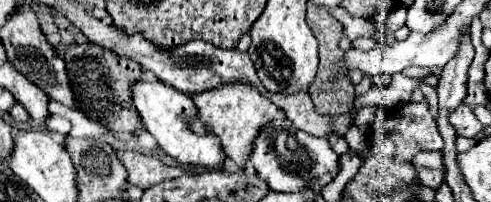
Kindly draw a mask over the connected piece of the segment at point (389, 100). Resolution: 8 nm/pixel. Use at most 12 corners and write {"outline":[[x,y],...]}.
{"outline":[[392,75],[390,87],[374,87],[354,99],[352,111],[368,105],[398,107],[424,81],[436,87],[440,76]]}

